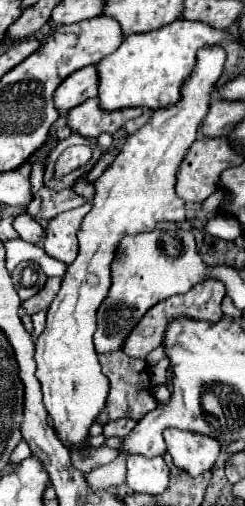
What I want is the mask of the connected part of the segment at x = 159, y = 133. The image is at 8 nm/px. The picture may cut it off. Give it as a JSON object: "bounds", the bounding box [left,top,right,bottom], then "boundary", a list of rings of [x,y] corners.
{"bounds":[35,46,225,448],"boundary":[[[207,46],[197,52],[197,64],[193,68],[193,74],[183,82],[181,98],[179,102],[153,110],[147,124],[143,124],[137,132],[129,134],[125,144],[121,146],[115,160],[107,166],[107,170],[95,180],[95,196],[93,196],[93,208],[85,216],[81,230],[79,230],[79,254],[73,264],[67,266],[67,272],[61,280],[61,290],[51,302],[47,310],[47,324],[43,334],[35,342],[35,362],[37,362],[37,380],[43,386],[43,402],[53,418],[55,432],[61,440],[71,442],[75,448],[85,448],[83,442],[89,438],[89,428],[97,414],[103,410],[107,394],[109,394],[109,380],[101,372],[97,352],[93,346],[93,332],[95,332],[95,314],[101,304],[101,300],[107,296],[111,286],[111,262],[115,258],[115,252],[119,248],[119,242],[123,236],[135,236],[141,232],[151,232],[157,228],[159,222],[181,222],[185,220],[183,200],[175,194],[175,174],[183,160],[183,156],[189,152],[191,144],[197,140],[197,130],[203,122],[203,116],[209,110],[211,94],[215,92],[217,80],[223,72],[225,64],[225,52],[223,46]]]}

